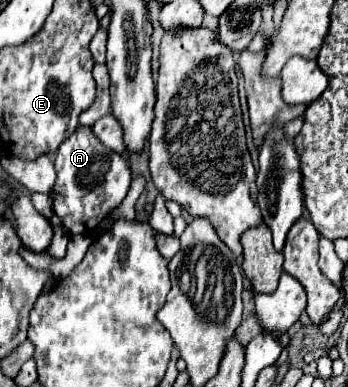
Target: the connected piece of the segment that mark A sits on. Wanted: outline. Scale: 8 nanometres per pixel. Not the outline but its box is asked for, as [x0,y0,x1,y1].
[51,127,131,235]

